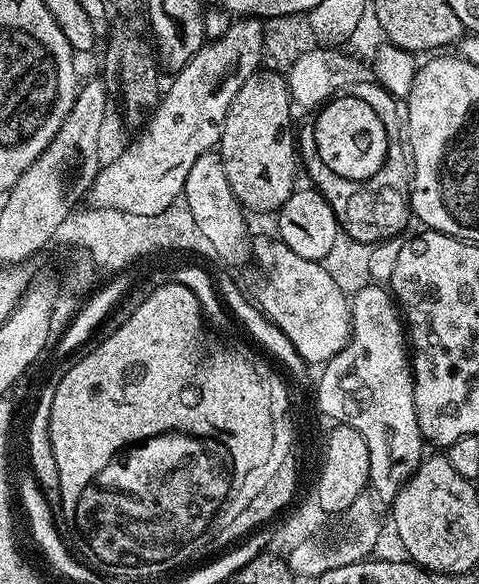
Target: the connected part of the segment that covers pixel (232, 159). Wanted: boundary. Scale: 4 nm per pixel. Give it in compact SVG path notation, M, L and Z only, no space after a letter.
M259 69L255 75L248 77L248 81L244 81L244 85L240 85L240 89L236 93L236 101L232 101L232 109L228 109L226 124L222 130L220 154L232 193L247 212L277 212L296 189L294 178L300 175L300 160L296 150L296 131L290 128L290 123L292 123L291 102L285 74Z

